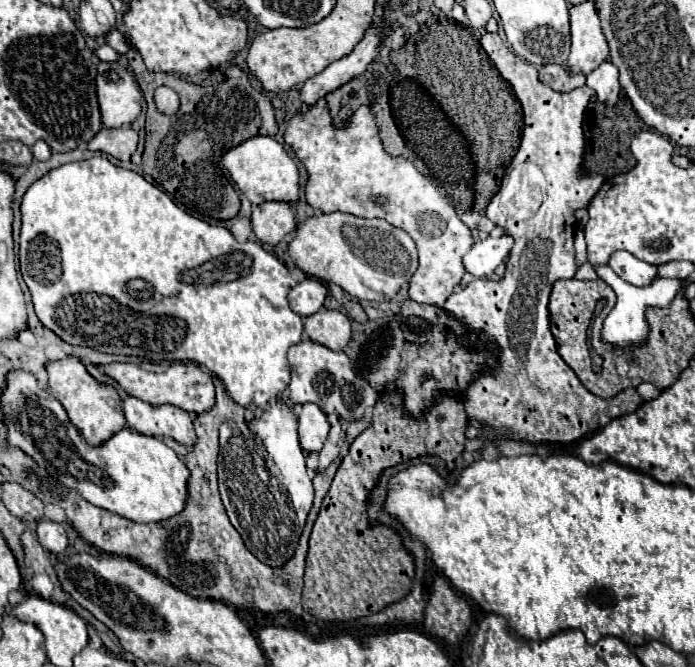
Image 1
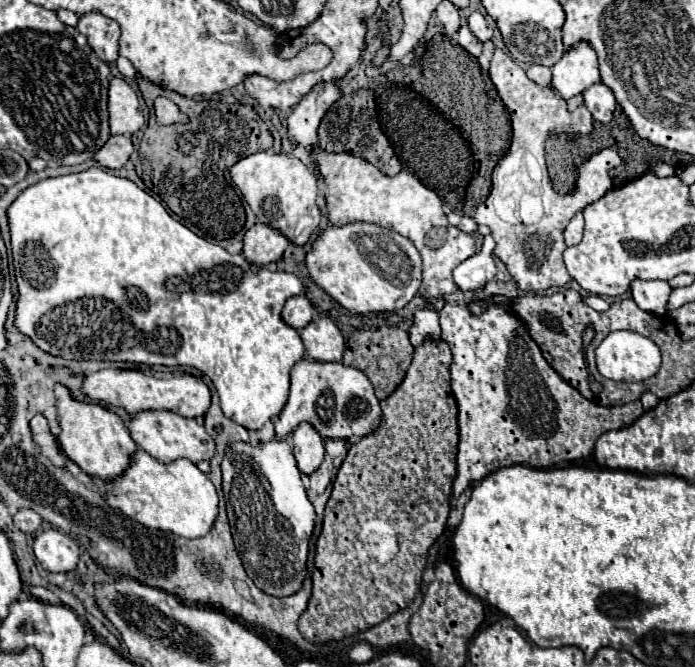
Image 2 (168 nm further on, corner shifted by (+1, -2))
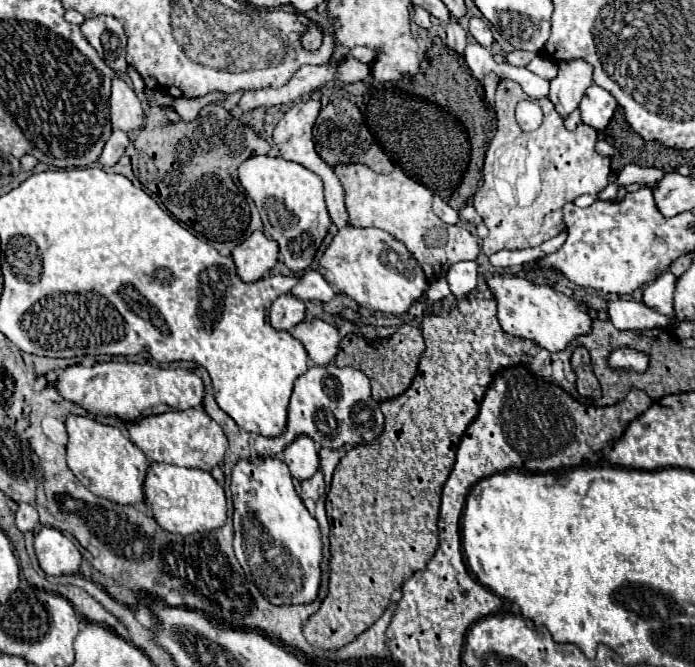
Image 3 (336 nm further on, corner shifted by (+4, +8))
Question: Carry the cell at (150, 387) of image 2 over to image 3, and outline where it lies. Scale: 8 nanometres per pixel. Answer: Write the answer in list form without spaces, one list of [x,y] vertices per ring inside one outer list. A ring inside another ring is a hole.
[[[97,362],[93,366],[69,366],[57,378],[57,390],[63,398],[87,408],[89,414],[119,416],[133,422],[167,410],[189,410],[203,404],[203,380],[185,368],[159,368],[131,362]]]

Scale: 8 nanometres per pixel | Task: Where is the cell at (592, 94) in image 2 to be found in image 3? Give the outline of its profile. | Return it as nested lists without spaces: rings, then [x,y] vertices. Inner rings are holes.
[[[591,84],[587,88],[587,92],[579,104],[581,120],[585,124],[593,126],[595,130],[603,130],[609,124],[615,108],[617,108],[617,100],[597,84]]]

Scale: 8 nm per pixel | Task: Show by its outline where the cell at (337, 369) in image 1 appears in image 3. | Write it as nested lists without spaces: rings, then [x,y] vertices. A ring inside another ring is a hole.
[[[331,362],[327,366],[311,366],[295,380],[287,410],[287,430],[275,438],[259,436],[255,448],[259,456],[277,456],[299,434],[311,436],[315,444],[325,448],[349,448],[359,442],[371,442],[379,432],[383,432],[383,414],[379,402],[371,396],[369,378],[357,368],[339,368]]]

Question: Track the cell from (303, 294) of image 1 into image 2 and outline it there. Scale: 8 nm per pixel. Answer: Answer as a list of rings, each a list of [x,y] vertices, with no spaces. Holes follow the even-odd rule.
[[[296,296],[296,298],[286,300],[284,310],[282,310],[282,320],[294,330],[300,330],[306,324],[310,324],[312,316],[314,316],[314,308],[306,296]]]

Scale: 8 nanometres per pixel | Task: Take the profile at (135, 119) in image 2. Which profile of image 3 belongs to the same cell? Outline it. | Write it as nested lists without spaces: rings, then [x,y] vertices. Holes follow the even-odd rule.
[[[119,76],[113,78],[109,106],[111,106],[113,128],[131,132],[131,130],[139,130],[143,126],[145,114],[143,114],[141,102],[139,102],[137,94],[133,92],[133,88]]]

